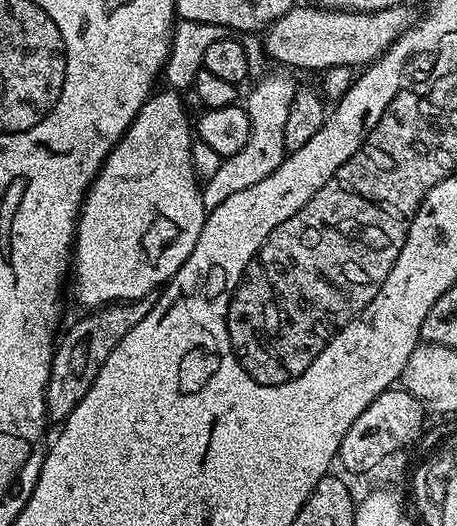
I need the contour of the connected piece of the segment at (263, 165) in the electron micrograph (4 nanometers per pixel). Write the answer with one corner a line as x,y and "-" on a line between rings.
268,72
259,77
256,86
249,92
247,100
244,100
244,107
250,116
250,137
246,140
246,147
242,152
235,153
221,161
221,164
214,176
208,178
202,186
203,208
210,211
218,208
219,204
229,196
258,184
266,176
272,175
284,162
288,151
285,148
286,121
290,112
290,104
298,89
298,83
292,78
291,73
274,74

